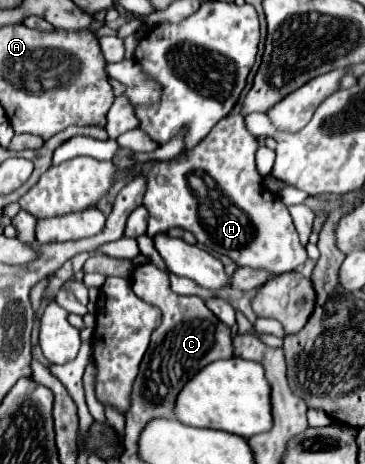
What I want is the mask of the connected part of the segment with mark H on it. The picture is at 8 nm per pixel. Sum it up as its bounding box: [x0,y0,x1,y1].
[136,115,308,275]

